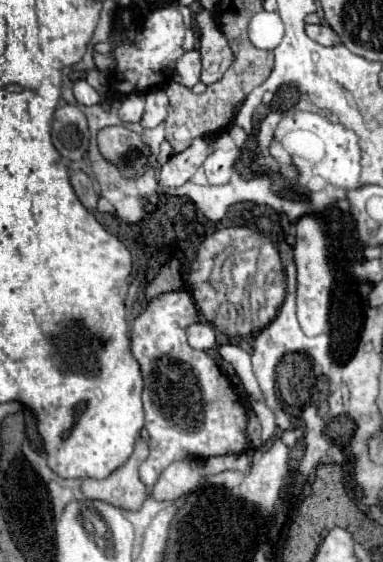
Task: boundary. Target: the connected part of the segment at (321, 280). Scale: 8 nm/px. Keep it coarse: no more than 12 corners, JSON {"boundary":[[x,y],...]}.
{"boundary":[[317,217],[297,221],[297,319],[307,337],[329,321],[333,271]]}

